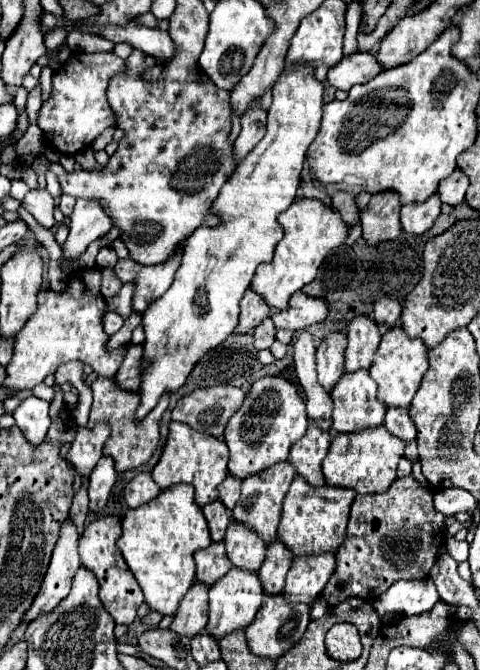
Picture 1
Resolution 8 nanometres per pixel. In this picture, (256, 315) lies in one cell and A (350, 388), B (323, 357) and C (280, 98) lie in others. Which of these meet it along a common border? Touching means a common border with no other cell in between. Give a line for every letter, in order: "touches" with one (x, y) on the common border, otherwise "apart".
A: apart
B: apart
C: touches (239, 310)

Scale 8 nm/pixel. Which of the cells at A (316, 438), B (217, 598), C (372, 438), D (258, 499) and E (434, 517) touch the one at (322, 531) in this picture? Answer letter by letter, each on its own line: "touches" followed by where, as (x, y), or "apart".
A: touches (308, 482)
B: apart
C: touches (342, 487)
D: touches (281, 507)
E: touches (347, 524)

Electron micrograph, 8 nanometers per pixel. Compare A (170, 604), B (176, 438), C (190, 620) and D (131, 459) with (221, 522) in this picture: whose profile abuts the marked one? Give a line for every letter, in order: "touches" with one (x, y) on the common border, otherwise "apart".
A: touches (207, 524)
B: touches (210, 502)
C: apart
D: apart

